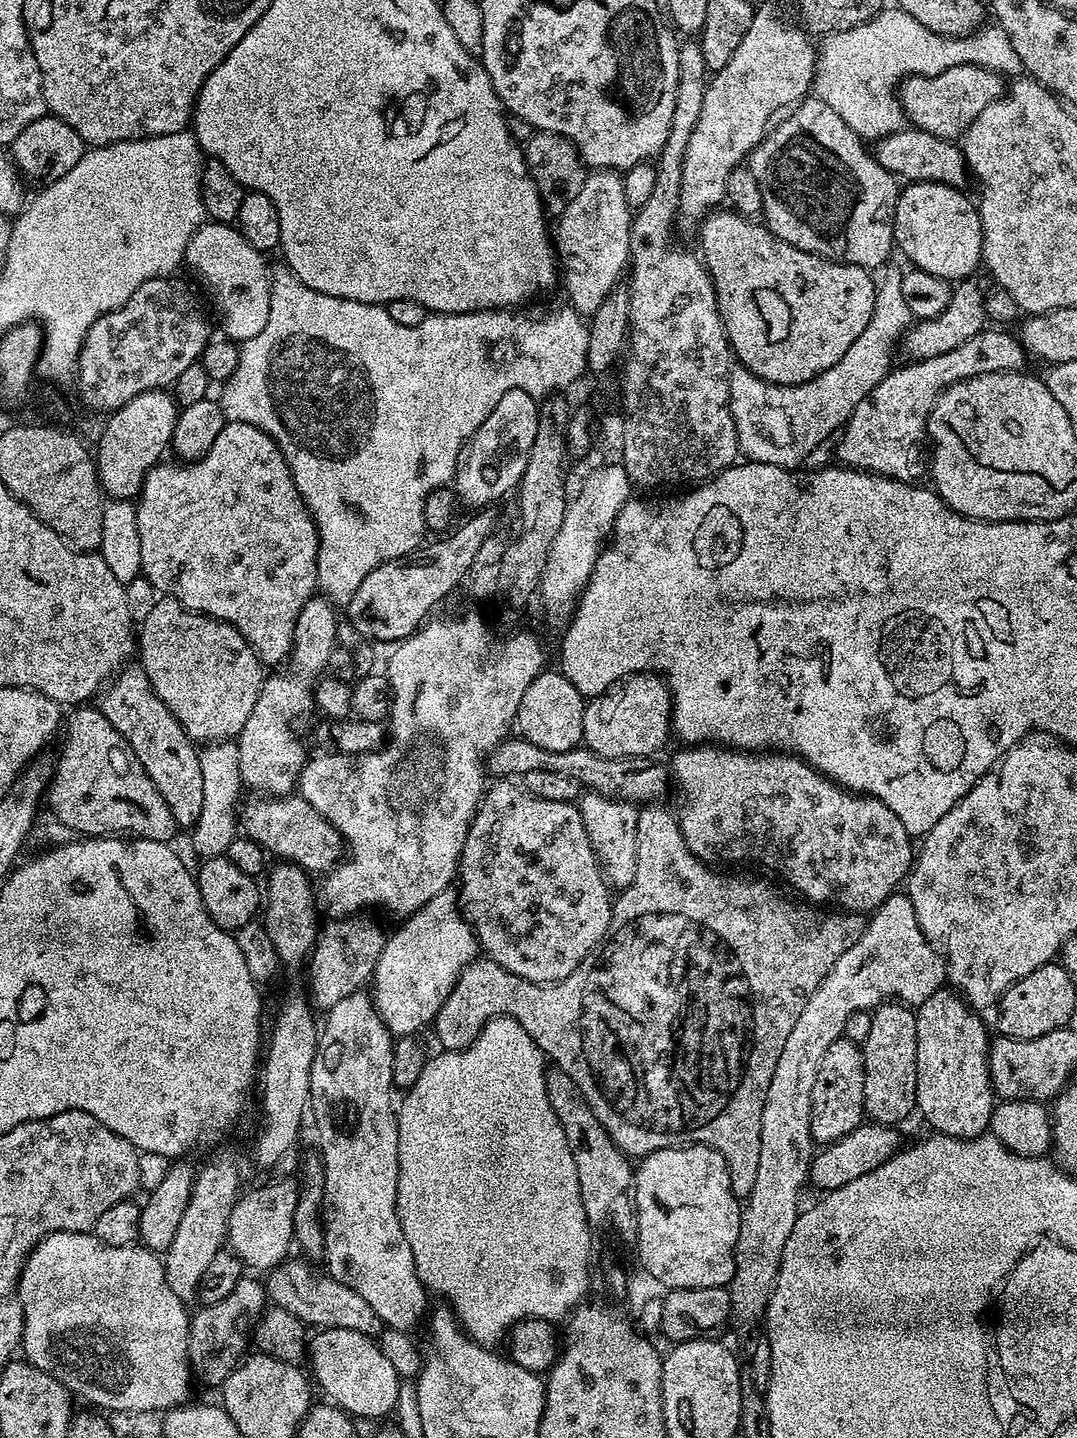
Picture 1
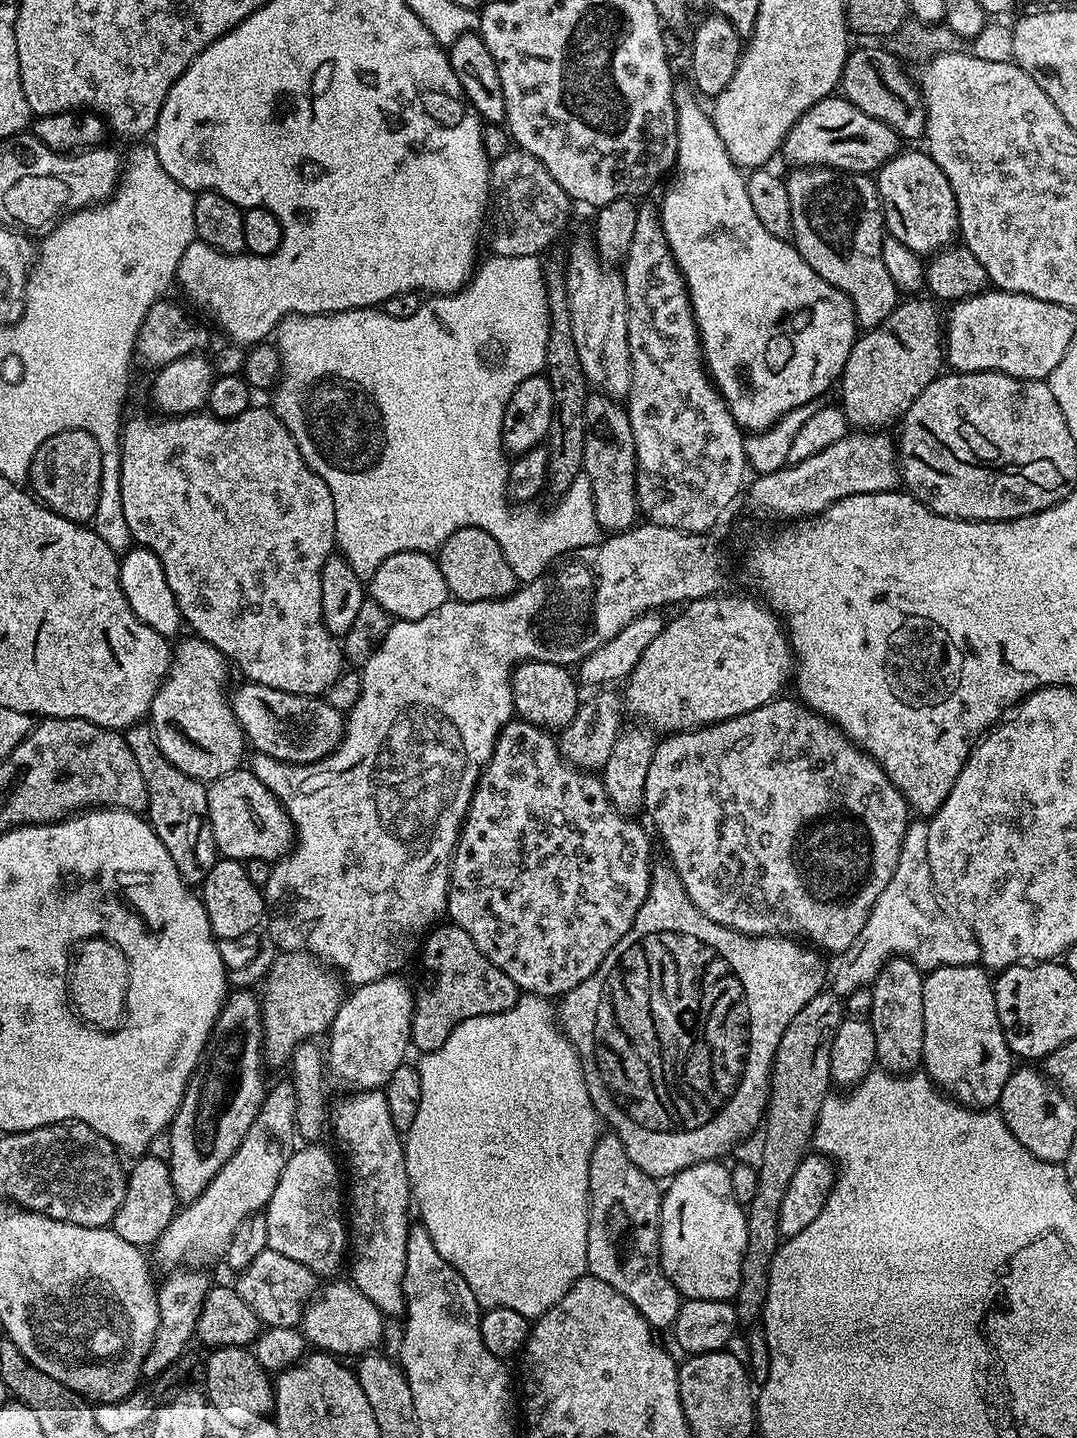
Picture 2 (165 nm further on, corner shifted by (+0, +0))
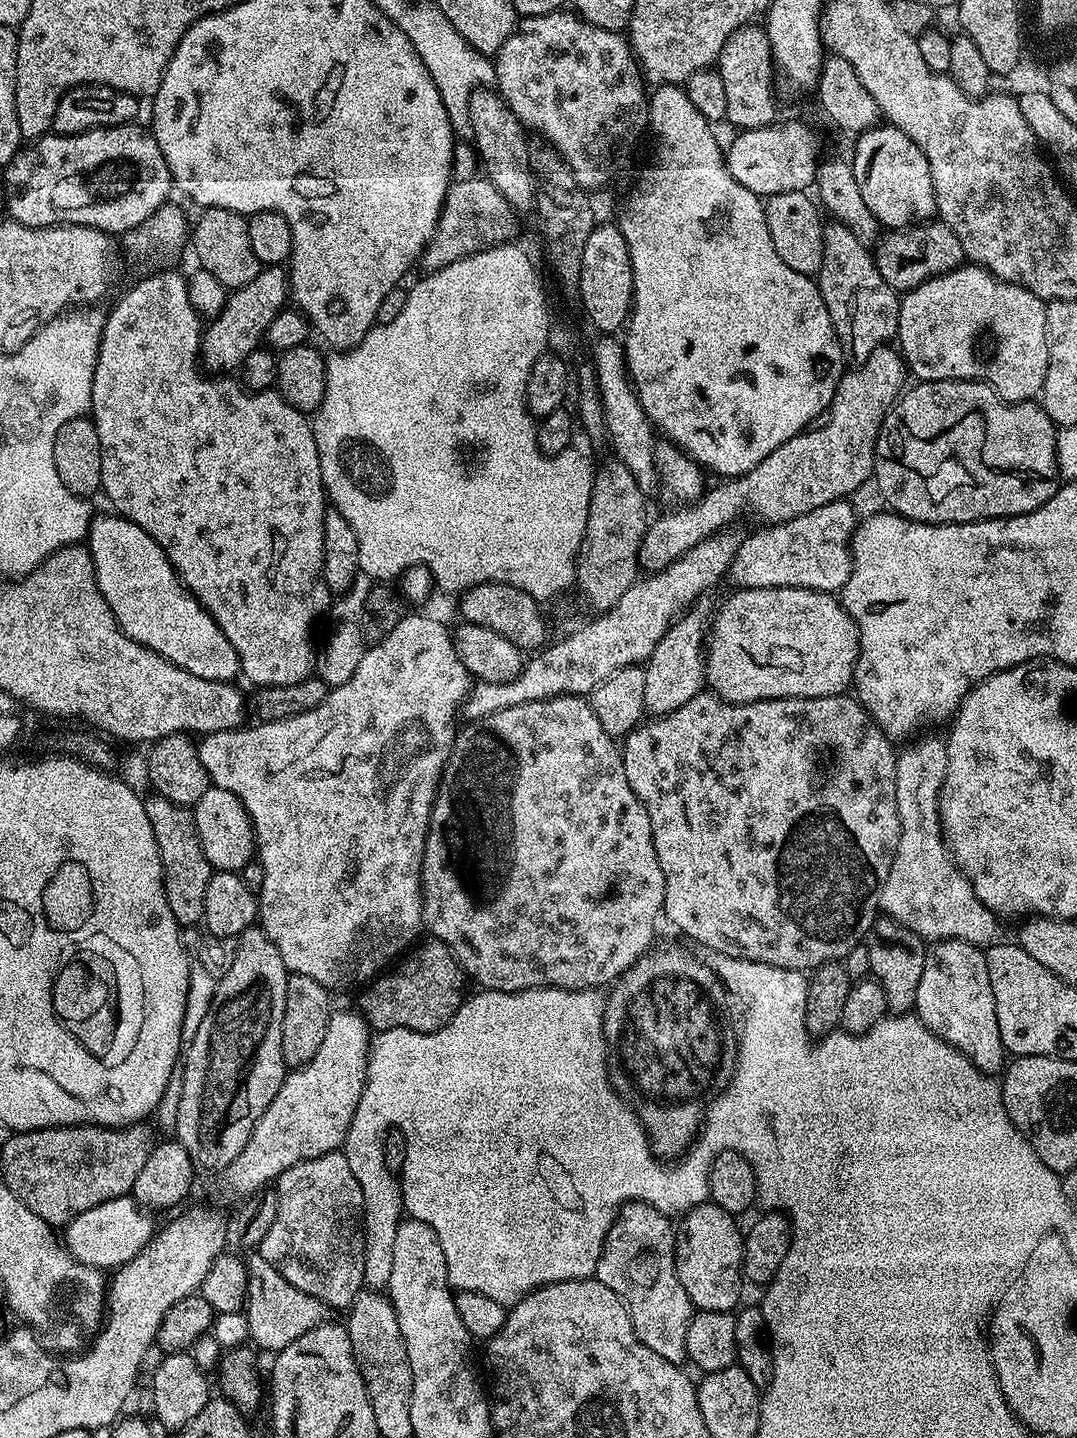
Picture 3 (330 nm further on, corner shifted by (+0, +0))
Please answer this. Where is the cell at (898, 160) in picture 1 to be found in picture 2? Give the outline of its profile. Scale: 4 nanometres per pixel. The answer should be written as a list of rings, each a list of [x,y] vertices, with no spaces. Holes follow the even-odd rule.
[[[833,94],[820,100],[790,130],[784,139],[782,156],[798,168],[837,168],[843,172],[875,174],[886,161],[901,151],[902,138],[878,118],[870,118],[843,95]]]

